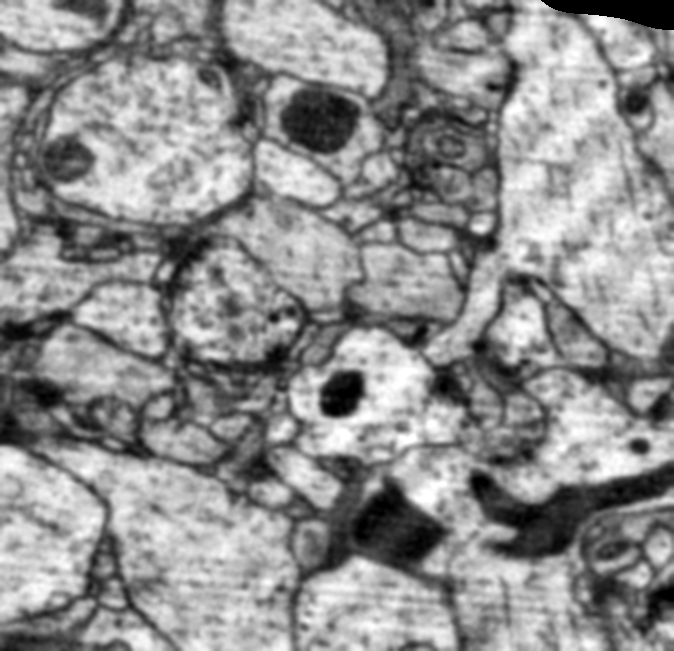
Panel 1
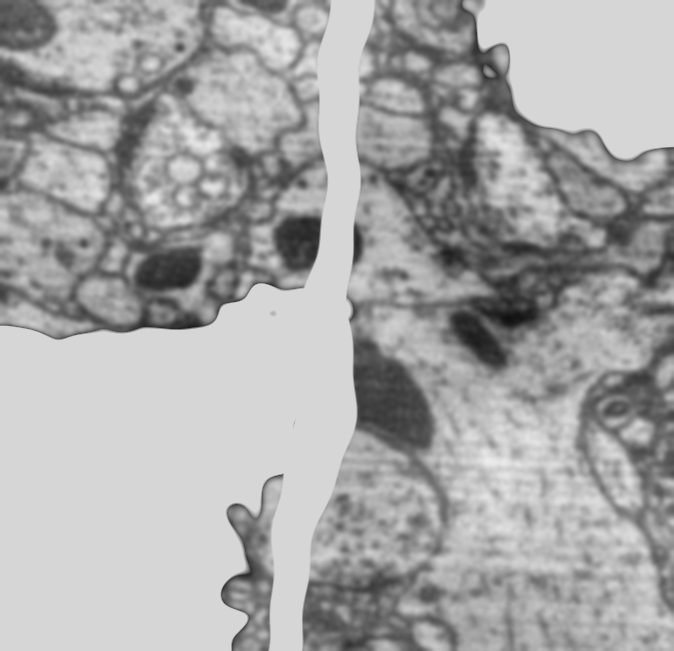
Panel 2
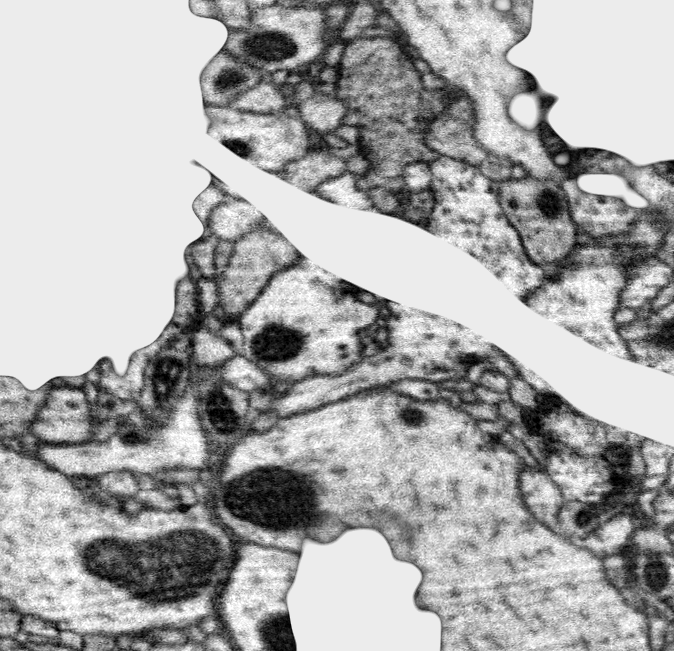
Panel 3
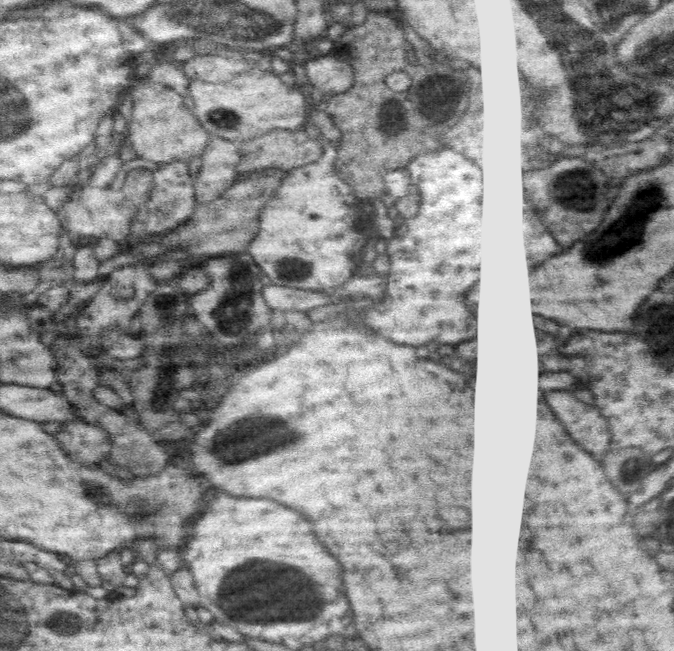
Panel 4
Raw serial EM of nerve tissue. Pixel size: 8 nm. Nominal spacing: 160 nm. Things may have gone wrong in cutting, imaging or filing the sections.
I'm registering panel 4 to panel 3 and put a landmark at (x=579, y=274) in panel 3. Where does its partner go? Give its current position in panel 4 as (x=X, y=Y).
(x=609, y=263)

